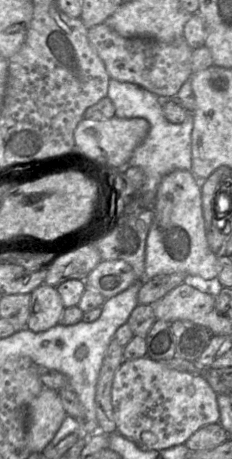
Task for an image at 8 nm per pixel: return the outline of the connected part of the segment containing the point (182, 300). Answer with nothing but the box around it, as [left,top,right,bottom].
[151,283,215,326]

